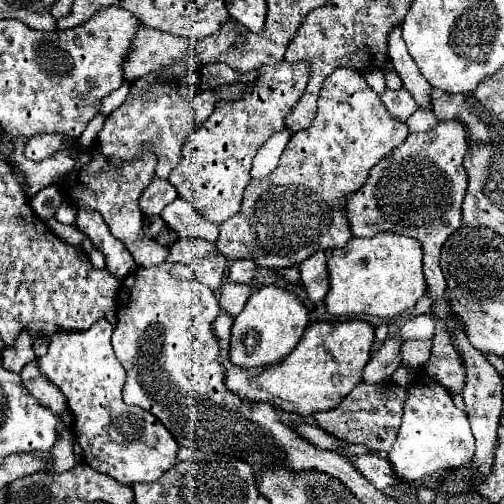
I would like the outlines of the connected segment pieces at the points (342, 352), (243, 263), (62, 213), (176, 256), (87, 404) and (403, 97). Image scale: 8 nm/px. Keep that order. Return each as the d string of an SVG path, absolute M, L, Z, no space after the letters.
M219 314L213 322L215 336L219 338L219 360L225 366L225 384L231 392L239 394L251 402L269 402L285 412L313 414L319 410L331 410L337 406L359 382L361 372L371 356L371 346L375 340L375 328L367 320L335 320L335 322L311 322L303 332L303 338L295 350L281 362L261 368L255 376L253 370L235 366L229 360L229 326L233 318L229 314Z
M235 260L229 268L229 280L239 282L239 284L251 284L253 276L257 274L257 266L251 260Z
M67 200L59 206L59 210L57 210L57 214L55 214L55 218L59 220L59 222L63 222L63 224L73 224L75 222L75 208L71 206L71 204L67 204Z
M183 238L171 246L167 262L185 262L191 266L195 278L207 286L221 286L227 258L213 242L199 238Z
M101 318L101 322L95 322L89 330L77 330L77 334L55 334L51 338L49 352L39 358L39 368L65 394L67 404L73 410L75 436L83 448L83 462L87 466L109 474L125 486L133 486L135 482L155 482L177 462L179 446L169 430L165 430L165 426L161 426L161 422L153 418L153 414L123 402L121 392L125 384L125 370L113 352L112 334L113 326L105 318Z
M405 88L401 90L385 90L383 94L383 104L387 106L389 114L401 122L405 122L419 106L415 104L415 100L407 94Z

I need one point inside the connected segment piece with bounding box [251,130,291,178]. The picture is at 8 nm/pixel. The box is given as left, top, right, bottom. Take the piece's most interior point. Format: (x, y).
(265, 162)

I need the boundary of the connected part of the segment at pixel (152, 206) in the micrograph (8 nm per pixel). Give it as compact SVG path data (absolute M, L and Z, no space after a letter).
M153 178L153 182L143 190L139 198L139 206L145 216L155 216L161 214L161 210L175 200L177 192L169 180Z

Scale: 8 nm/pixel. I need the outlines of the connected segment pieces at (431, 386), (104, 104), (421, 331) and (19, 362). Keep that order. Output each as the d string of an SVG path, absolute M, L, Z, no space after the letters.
M423 366L413 372L413 382L407 386L409 398L403 408L403 422L395 444L389 448L387 460L403 482L415 482L423 476L433 476L457 470L469 464L475 456L475 438L467 414L453 404L453 398L441 382L425 376Z
M127 80L124 81L120 88L102 99L99 114L110 114L117 109L129 93L130 85Z
M423 314L405 322L405 326L401 328L401 338L403 340L431 340L433 330L435 330L435 322L431 320L429 314Z
M21 330L21 334L17 334L17 342L13 346L5 346L3 348L3 362L7 370L13 372L21 372L21 368L31 362L35 358L33 348L31 348L31 336L29 330Z

